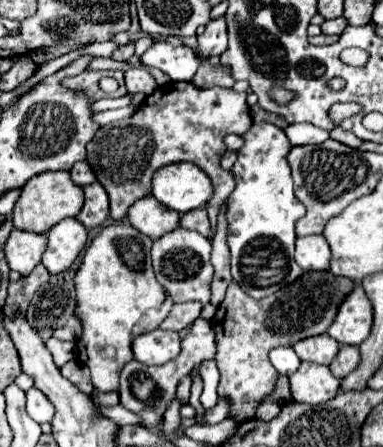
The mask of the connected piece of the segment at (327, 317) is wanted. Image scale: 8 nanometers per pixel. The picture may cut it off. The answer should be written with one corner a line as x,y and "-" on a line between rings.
311,271
311,273
303,273
297,281
281,287
277,293
273,293
271,297
265,297
261,301
251,299
235,281
229,285
227,295
223,299
223,303
217,307
215,317
211,319
211,327
215,331
215,339
217,339
217,355
215,361
219,365
219,373
221,373
221,381
219,381
219,397
231,397
231,415
237,421
245,421
255,417
255,409
259,405
259,401
271,393
271,389
275,387
275,377
279,375
271,364
268,354
273,347
279,345
293,345
299,339
307,339
313,335
321,335
329,329
329,325
335,321
339,305
343,303
343,299
353,291
355,281
349,277
339,277
333,275
331,271

